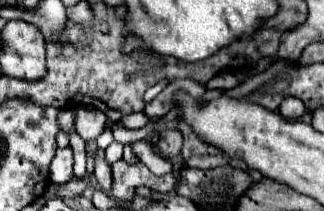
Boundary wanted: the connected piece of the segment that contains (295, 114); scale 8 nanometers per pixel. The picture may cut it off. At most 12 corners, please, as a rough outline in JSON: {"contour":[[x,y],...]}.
{"contour":[[286,98],[278,112],[286,120],[298,120],[306,112],[304,102]]}

